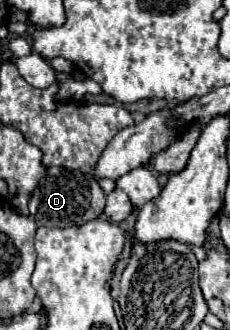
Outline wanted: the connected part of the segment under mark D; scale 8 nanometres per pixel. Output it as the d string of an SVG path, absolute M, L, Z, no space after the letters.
M47 168L47 174L31 194L29 210L31 216L47 228L63 228L63 226L81 226L83 222L95 220L103 214L105 194L93 174L83 174L79 170L63 170L63 168Z

